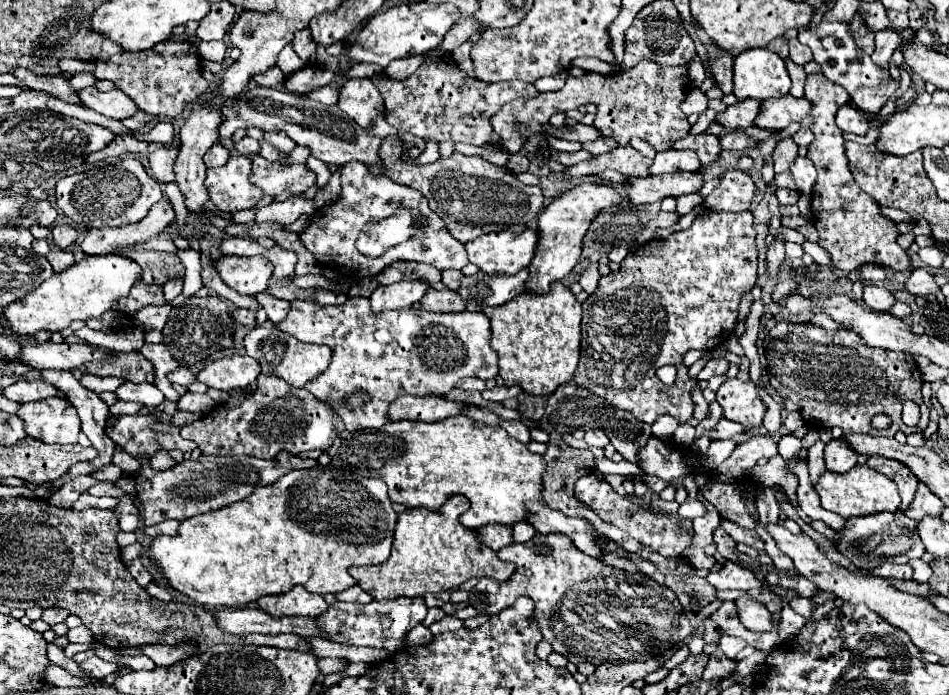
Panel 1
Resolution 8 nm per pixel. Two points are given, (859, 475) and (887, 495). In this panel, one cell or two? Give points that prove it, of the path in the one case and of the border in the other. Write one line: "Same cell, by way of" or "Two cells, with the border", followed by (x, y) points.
Same cell, by way of (867, 485)

